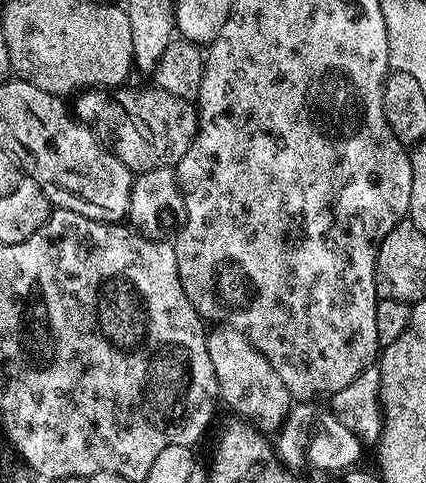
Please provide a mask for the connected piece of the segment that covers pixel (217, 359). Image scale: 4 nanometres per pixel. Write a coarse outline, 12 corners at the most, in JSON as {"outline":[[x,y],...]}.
{"outline":[[229,326],[207,331],[219,401],[279,431],[294,399]]}

